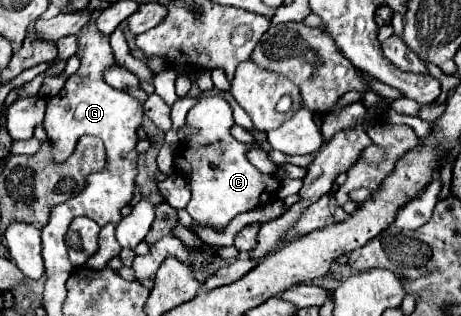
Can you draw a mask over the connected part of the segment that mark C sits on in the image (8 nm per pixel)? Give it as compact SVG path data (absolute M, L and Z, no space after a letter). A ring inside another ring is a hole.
M207 94L199 98L187 114L187 124L197 128L197 132L179 144L175 152L175 166L191 182L193 196L187 204L187 212L195 224L225 228L237 214L249 212L275 198L279 178L275 178L275 174L261 174L245 158L245 152L255 144L243 144L231 136L229 130L233 126L233 110L223 96ZM209 164L217 164L217 170L213 170Z

